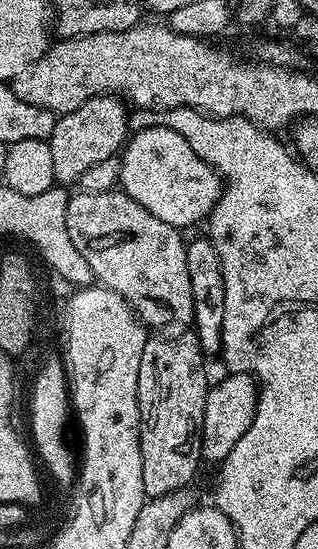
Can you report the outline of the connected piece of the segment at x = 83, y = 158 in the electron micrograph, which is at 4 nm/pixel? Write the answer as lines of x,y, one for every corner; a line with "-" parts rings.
96,96
79,110
57,116
55,130
49,136
51,162
55,165
55,181
61,186
76,185
84,171
120,153
130,135
129,112
126,101
120,96

